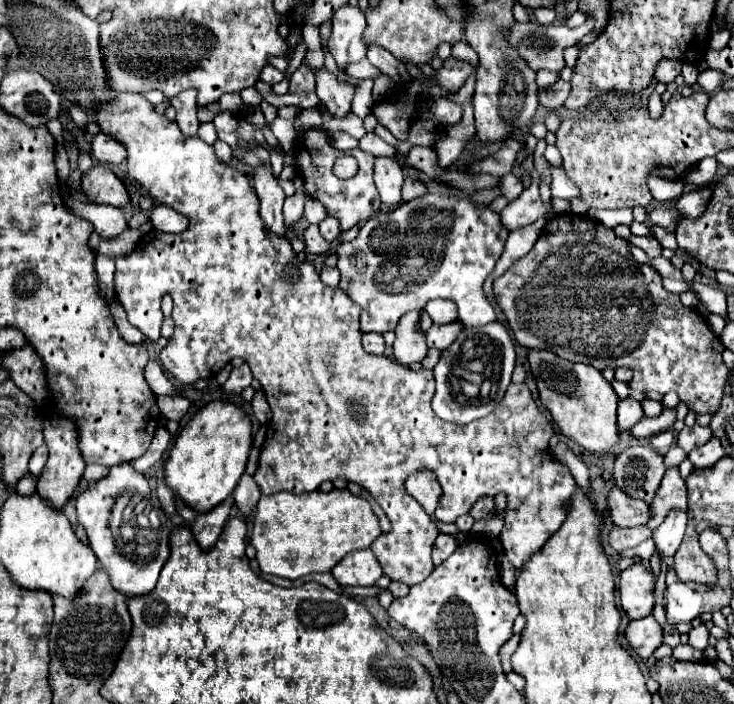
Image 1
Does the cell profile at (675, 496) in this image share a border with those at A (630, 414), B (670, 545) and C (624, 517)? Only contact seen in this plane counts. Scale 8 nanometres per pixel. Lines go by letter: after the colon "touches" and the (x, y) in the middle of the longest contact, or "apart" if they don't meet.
A: apart
B: touches (666, 515)
C: touches (651, 512)

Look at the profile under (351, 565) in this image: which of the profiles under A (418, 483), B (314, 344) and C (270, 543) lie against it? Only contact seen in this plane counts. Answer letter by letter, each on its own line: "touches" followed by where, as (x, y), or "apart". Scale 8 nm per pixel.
A: apart
B: touches (376, 560)
C: touches (348, 554)

